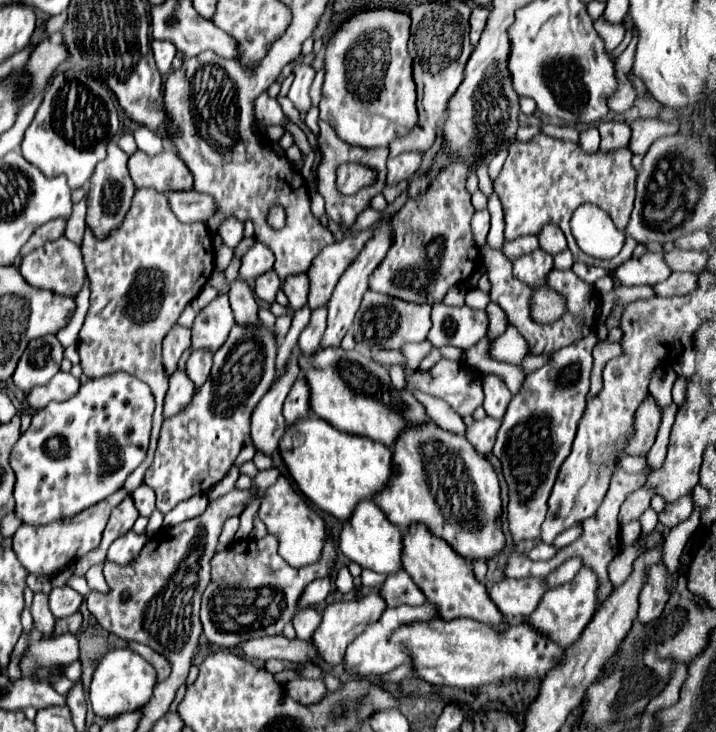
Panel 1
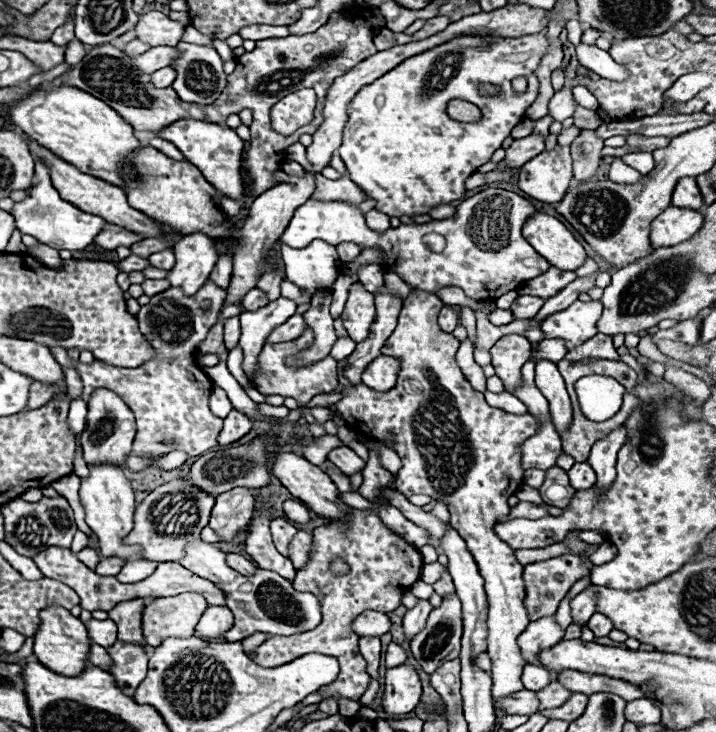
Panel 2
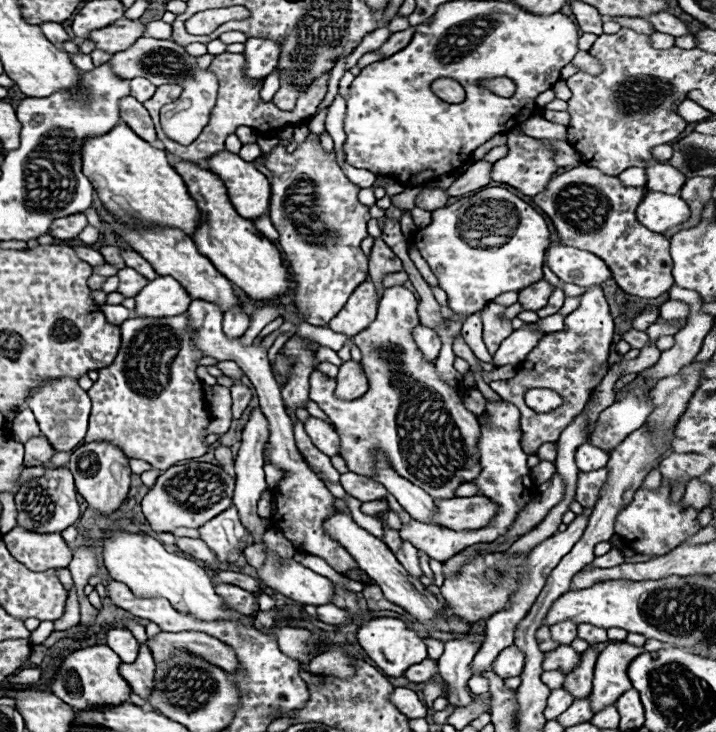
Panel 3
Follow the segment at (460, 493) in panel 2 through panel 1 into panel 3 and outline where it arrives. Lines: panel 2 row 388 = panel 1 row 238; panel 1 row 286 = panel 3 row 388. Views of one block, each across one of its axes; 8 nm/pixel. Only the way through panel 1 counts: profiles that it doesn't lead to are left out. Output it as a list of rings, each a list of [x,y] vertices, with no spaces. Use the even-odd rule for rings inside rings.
[[[404,286],[386,288],[378,304],[376,320],[354,336],[354,342],[362,350],[362,358],[364,358],[362,362],[370,380],[370,390],[358,400],[338,400],[334,398],[336,380],[314,370],[310,374],[310,400],[314,400],[326,412],[334,430],[340,434],[340,456],[344,458],[350,472],[356,472],[360,476],[372,476],[376,462],[372,450],[378,448],[380,452],[384,452],[390,466],[400,476],[418,484],[432,498],[454,498],[454,490],[460,484],[470,482],[480,474],[480,464],[478,464],[480,426],[476,416],[464,408],[464,402],[458,396],[458,392],[450,388],[446,382],[442,382],[436,374],[434,364],[424,362],[422,354],[418,352],[410,332],[414,326],[420,324],[416,308],[418,308],[418,300],[408,288]]]

